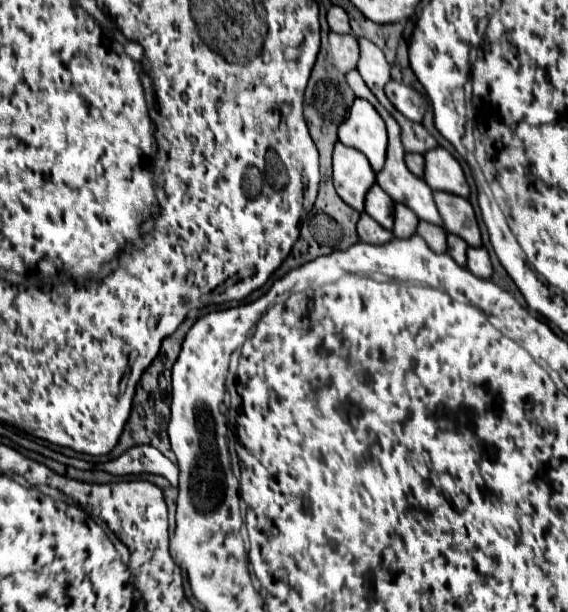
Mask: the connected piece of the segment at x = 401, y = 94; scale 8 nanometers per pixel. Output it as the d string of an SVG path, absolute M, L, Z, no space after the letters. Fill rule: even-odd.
M389 81L385 85L385 95L393 103L393 107L399 113L403 113L409 121L421 123L423 113L427 109L427 99L421 93L417 93L409 85L403 85L403 83L397 83L397 81Z

